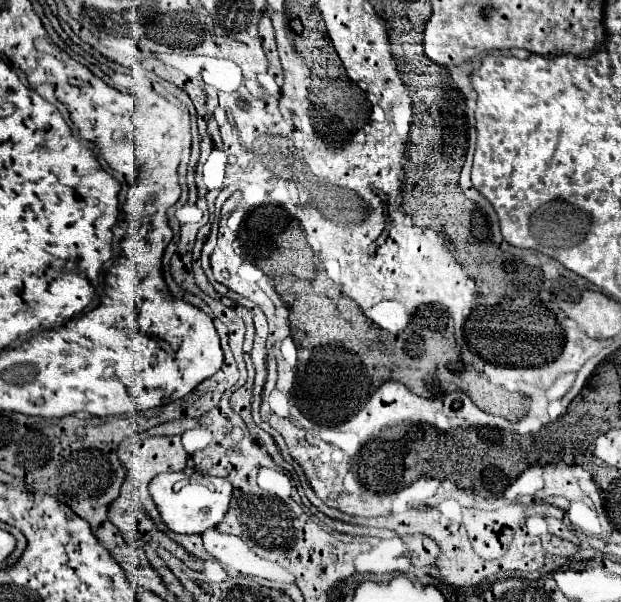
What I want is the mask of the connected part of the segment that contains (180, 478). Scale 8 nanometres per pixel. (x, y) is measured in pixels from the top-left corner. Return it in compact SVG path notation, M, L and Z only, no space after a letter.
M178 471L178 473L156 475L148 485L148 493L156 503L164 525L174 533L190 535L212 529L224 519L232 497L232 485L226 483L226 479L222 477L212 477L202 473L192 473L190 477L186 477L182 471Z

